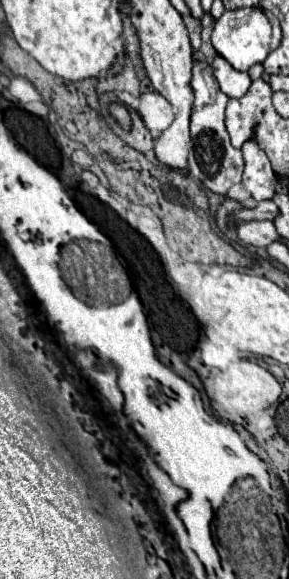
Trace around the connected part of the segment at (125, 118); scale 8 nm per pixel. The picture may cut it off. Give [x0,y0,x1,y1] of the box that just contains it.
[108,101,132,131]

